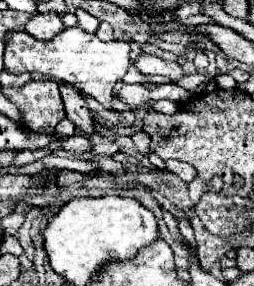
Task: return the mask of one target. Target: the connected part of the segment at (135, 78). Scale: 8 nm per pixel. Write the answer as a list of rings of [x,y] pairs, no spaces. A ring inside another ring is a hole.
[[[131,65],[129,72],[127,72],[125,78],[123,78],[123,82],[125,82],[125,84],[149,84],[149,82],[153,82],[153,78],[161,78],[161,76],[147,76],[147,74],[141,74],[141,72],[137,72],[134,65]]]

